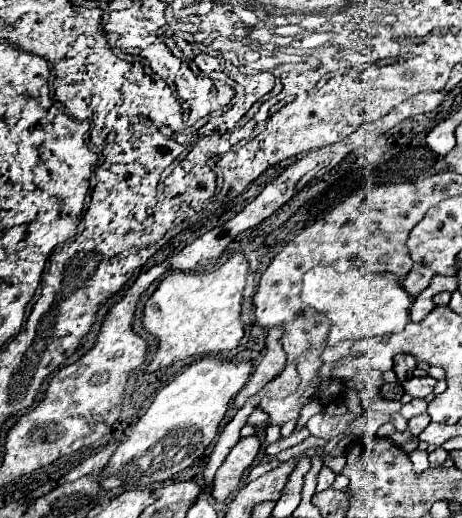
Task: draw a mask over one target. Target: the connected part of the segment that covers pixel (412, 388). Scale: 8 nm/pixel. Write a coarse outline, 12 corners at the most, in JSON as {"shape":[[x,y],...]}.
{"shape":[[431,376],[405,380],[401,386],[413,398],[433,392],[437,380]]}

